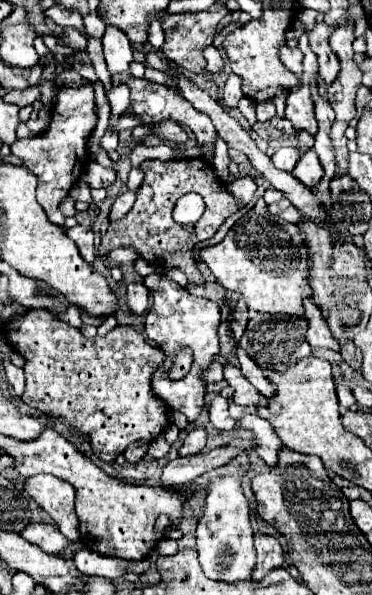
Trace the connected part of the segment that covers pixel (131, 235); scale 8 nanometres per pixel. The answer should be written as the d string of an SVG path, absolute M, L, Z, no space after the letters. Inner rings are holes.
M147 159L141 163L141 169L145 173L145 179L137 191L137 199L131 207L131 211L109 225L107 233L101 239L101 255L105 257L107 251L117 247L131 247L153 267L181 269L189 283L203 283L203 275L199 273L195 259L193 259L193 245L209 239L215 235L215 231L221 227L221 223L239 211L243 207L241 201L231 197L225 189L225 185L215 177L213 167L205 163L203 159L179 159L179 161L159 161L159 159ZM187 193L199 193L207 205L203 217L193 225L179 225L173 221L171 211L175 203L187 195Z

